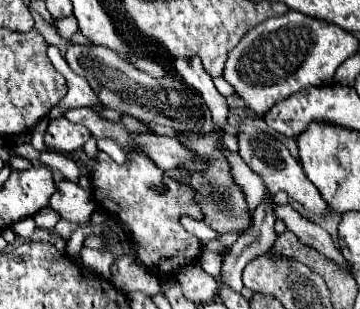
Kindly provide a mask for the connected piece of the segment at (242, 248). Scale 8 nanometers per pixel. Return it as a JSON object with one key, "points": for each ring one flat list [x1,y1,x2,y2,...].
{"points":[[261,203,253,215,253,223,249,227,249,233,245,233,231,247,229,255,223,257,223,273,217,277,219,285,225,283,225,285,233,287,235,291,241,291,243,267,273,247,273,241,277,238,274,230,275,221,275,214,271,206]]}

